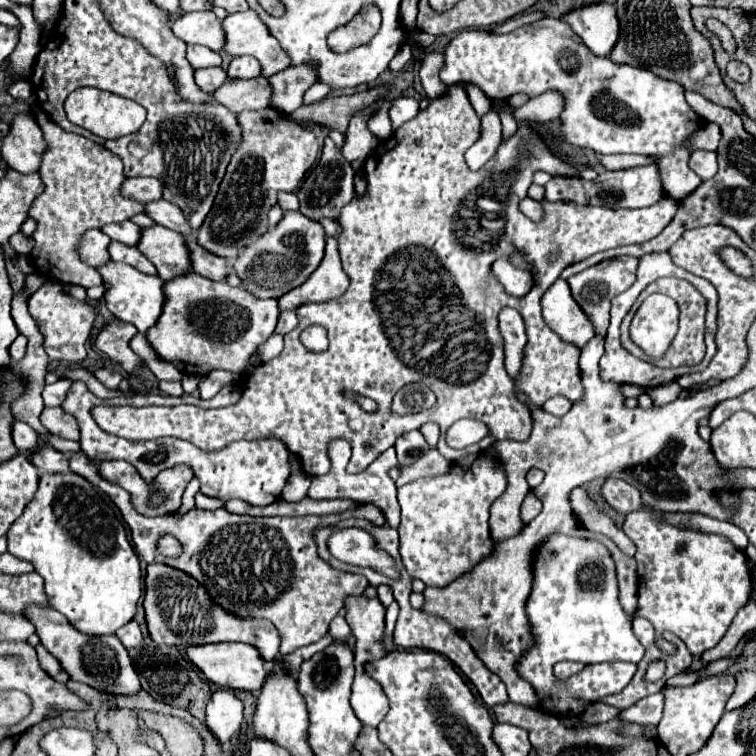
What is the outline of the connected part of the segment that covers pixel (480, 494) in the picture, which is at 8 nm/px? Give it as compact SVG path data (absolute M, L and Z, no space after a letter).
M494 447L476 455L468 453L456 459L444 475L422 477L398 487L398 503L402 507L402 523L398 527L400 557L412 579L422 579L426 585L434 585L434 587L444 587L452 583L456 577L468 573L486 555L490 555L494 545L488 524L490 506L496 501L496 497L500 497L506 491L508 477L498 461Z

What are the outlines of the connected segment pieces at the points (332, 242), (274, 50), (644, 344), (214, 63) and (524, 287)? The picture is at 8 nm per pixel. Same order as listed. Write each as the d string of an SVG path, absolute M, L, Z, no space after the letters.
M336 237L326 239L326 255L322 259L322 265L314 271L314 277L310 281L304 281L298 289L292 289L290 293L280 297L280 309L294 309L306 301L322 303L330 301L334 297L340 297L348 289L350 277L346 277L346 271L342 269L340 255L336 249Z
M252 9L226 15L226 19L222 21L222 29L226 37L224 53L232 57L248 53L256 57L262 65L262 77L268 79L290 65L288 55L280 49L278 41L268 33L268 29Z
M650 295L636 311L630 337L652 359L666 355L678 333L678 305L666 295Z
M188 45L186 47L186 57L190 61L190 65L194 69L200 69L200 67L218 67L222 63L220 55L202 47L202 45Z
M498 259L492 265L492 273L494 273L496 281L504 287L504 291L514 295L514 297L524 297L534 282L532 275L522 273L520 269L516 269L506 259Z

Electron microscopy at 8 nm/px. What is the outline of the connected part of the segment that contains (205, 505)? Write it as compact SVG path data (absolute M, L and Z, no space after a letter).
M196 493L196 507L200 507L200 509L218 509L220 505L224 505L224 501L214 499L214 497L206 497L202 493Z

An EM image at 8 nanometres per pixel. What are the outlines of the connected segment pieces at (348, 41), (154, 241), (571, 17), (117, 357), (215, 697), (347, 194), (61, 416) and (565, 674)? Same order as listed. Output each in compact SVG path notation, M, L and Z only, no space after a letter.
M366 7L352 23L346 27L340 27L328 35L328 45L336 53L346 53L350 49L356 49L364 43L368 43L374 33L380 29L380 13L374 7Z
M162 225L142 229L142 241L138 241L136 247L148 261L154 263L158 277L164 281L174 279L190 269L184 237Z
M592 3L572 9L562 15L560 21L566 21L586 47L600 57L606 57L618 39L618 17L610 3Z
M112 319L108 321L98 337L96 337L96 347L114 363L118 363L126 373L132 373L136 369L142 367L142 359L130 349L130 339L136 335L138 331L134 329L134 325Z
M214 691L206 707L206 725L220 745L226 745L242 725L242 701L232 691Z
M328 137L324 139L322 157L320 157L318 165L310 171L310 175L306 177L306 181L302 183L302 187L298 189L296 195L300 199L300 211L314 221L320 221L324 217L338 219L340 209L354 199L354 171L352 171L350 163L342 157L340 149Z
M60 407L44 409L42 415L40 415L40 421L56 437L72 439L72 441L80 439L80 431L78 431L76 419L72 415L68 415L68 413L64 413Z
M560 661L560 663L556 663L556 665L554 665L554 677L556 677L558 681L564 681L564 679L568 679L570 675L574 675L574 673L578 673L578 671L582 671L582 669L584 669L584 665L582 665L582 663Z

